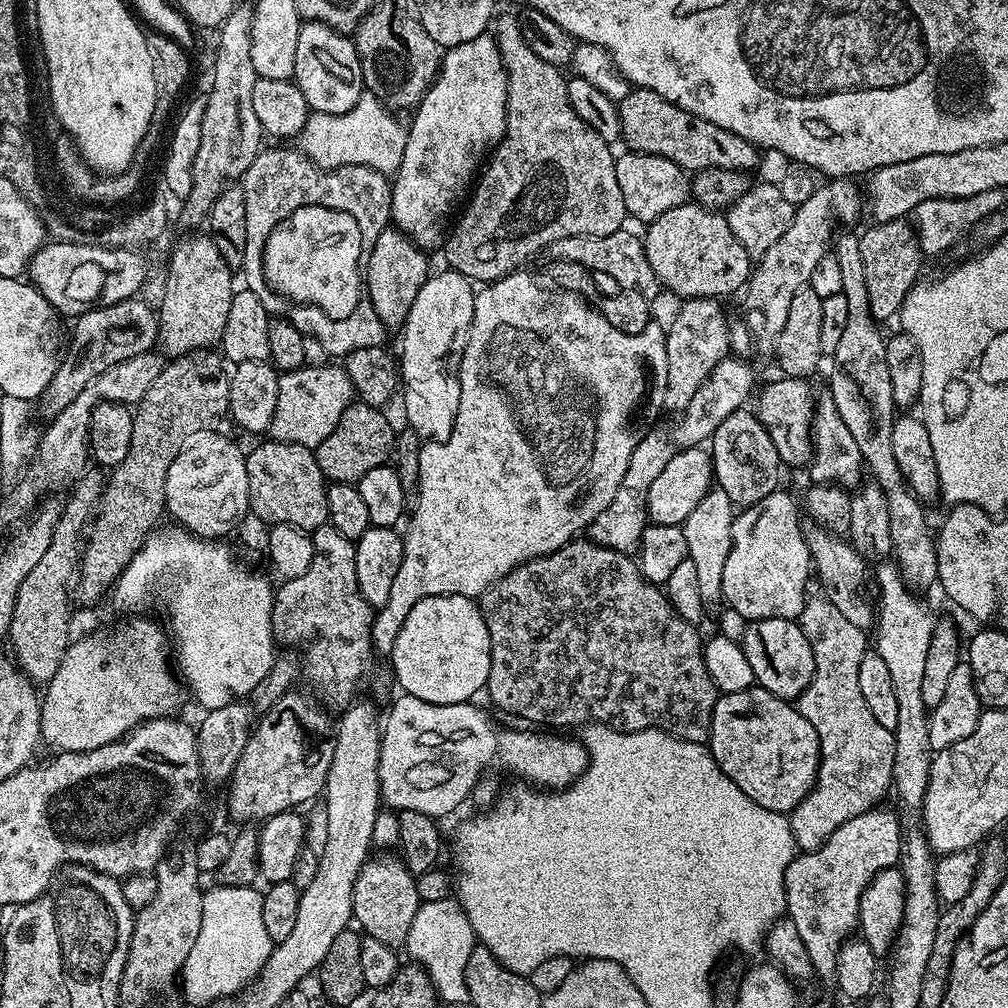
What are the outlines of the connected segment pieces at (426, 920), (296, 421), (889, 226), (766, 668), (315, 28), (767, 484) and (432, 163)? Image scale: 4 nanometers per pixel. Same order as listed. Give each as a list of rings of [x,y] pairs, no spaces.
[[[453,897],[435,902],[422,902],[410,924],[410,932],[404,943],[404,950],[420,965],[432,980],[437,997],[444,1003],[465,1004],[470,1002],[466,988],[465,970],[470,954],[476,947],[473,927],[462,911],[460,903]]]
[[[331,363],[314,364],[285,372],[278,386],[278,406],[274,406],[274,418],[267,435],[278,442],[297,444],[316,449],[335,431],[339,419],[354,401],[354,389],[343,367],[332,368]]]
[[[907,219],[891,220],[871,227],[859,233],[863,273],[872,316],[877,322],[883,322],[899,313],[906,294],[921,279],[922,253],[916,243],[915,227]]]
[[[753,620],[744,631],[742,647],[750,662],[755,683],[770,694],[792,702],[803,694],[806,686],[810,686],[810,678],[814,676],[814,650],[810,650],[810,638],[806,638],[796,620]]]
[[[301,23],[292,74],[312,112],[346,114],[366,92],[355,43],[345,33],[335,32],[325,24]]]
[[[741,410],[730,414],[730,418],[726,418],[726,422],[718,426],[718,430],[714,430],[710,441],[710,455],[715,483],[734,506],[748,508],[754,502],[762,502],[766,494],[781,487],[782,463],[770,434],[755,411]]]
[[[491,35],[462,42],[443,53],[436,81],[411,113],[412,125],[409,123],[406,128],[408,137],[402,166],[391,181],[391,223],[419,248],[431,250],[443,245],[450,221],[482,161],[503,138],[507,85],[502,54],[498,54]]]

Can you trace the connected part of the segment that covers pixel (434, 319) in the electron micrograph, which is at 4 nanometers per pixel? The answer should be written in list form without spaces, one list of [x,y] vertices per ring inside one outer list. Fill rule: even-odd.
[[[443,270],[437,274],[429,275],[428,281],[422,286],[422,290],[418,290],[418,298],[414,298],[414,306],[410,306],[410,314],[406,314],[406,322],[402,329],[404,337],[400,340],[400,352],[398,351],[398,371],[402,381],[402,396],[404,392],[404,416],[407,427],[413,428],[418,433],[421,441],[424,442],[443,442],[450,438],[450,434],[454,430],[454,422],[458,414],[458,398],[460,397],[460,363],[462,362],[462,354],[464,347],[468,341],[468,331],[470,330],[470,322],[474,318],[474,291],[473,281],[468,280],[462,274],[451,270]]]

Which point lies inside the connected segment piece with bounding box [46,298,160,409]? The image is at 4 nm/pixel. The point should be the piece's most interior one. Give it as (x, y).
(105, 335)

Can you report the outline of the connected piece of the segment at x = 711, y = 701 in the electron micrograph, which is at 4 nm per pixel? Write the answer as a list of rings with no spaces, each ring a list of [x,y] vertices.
[[[577,538],[571,540],[568,544],[563,544],[558,550],[554,550],[550,554],[545,556],[539,556],[533,560],[527,560],[525,564],[520,564],[514,570],[510,570],[502,578],[495,580],[488,589],[485,590],[482,595],[478,598],[478,603],[480,605],[480,613],[482,618],[486,622],[486,630],[490,630],[490,678],[488,679],[488,687],[486,689],[486,696],[492,699],[493,704],[501,708],[504,712],[509,712],[512,716],[517,716],[520,720],[529,720],[532,726],[548,726],[544,724],[553,724],[553,729],[564,730],[560,728],[572,728],[575,724],[580,724],[579,726],[584,726],[589,723],[589,721],[605,724],[608,728],[613,728],[619,732],[637,732],[639,728],[661,728],[663,732],[669,732],[672,736],[676,736],[679,740],[689,740],[695,744],[707,741],[708,738],[708,726],[707,724],[712,721],[712,715],[714,714],[714,706],[716,705],[716,698],[718,691],[716,684],[711,680],[710,674],[707,672],[706,662],[704,661],[704,645],[705,641],[700,638],[699,634],[696,633],[697,625],[690,621],[686,621],[678,615],[672,608],[672,605],[668,602],[668,597],[657,585],[649,583],[645,580],[642,573],[640,573],[640,565],[635,559],[627,552],[615,552],[609,548],[604,548],[600,544],[593,544],[591,540],[587,538]]]

